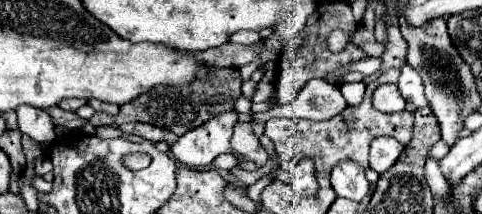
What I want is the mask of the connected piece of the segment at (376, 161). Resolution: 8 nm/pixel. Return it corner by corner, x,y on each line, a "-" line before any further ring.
375,137
371,141
371,151
369,151
369,165
377,173
385,173
389,167
395,165
403,151
403,145
393,139
393,137

